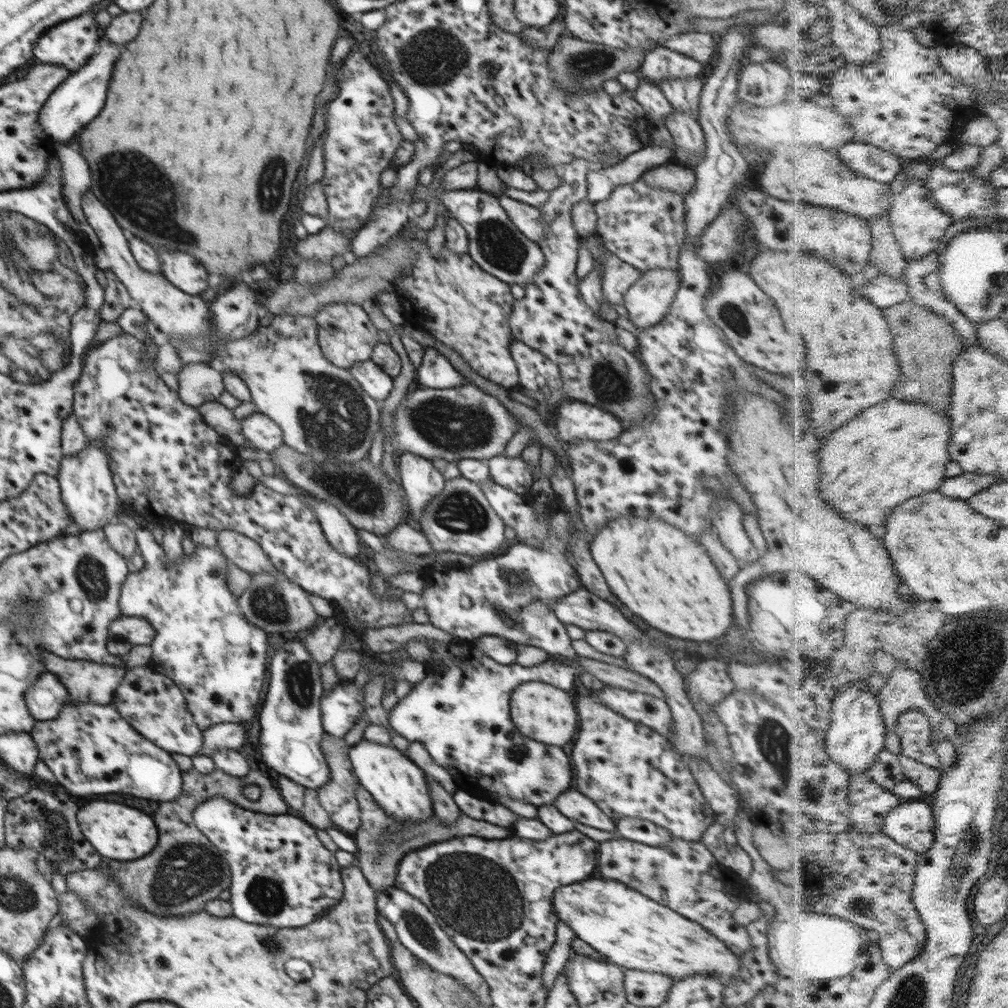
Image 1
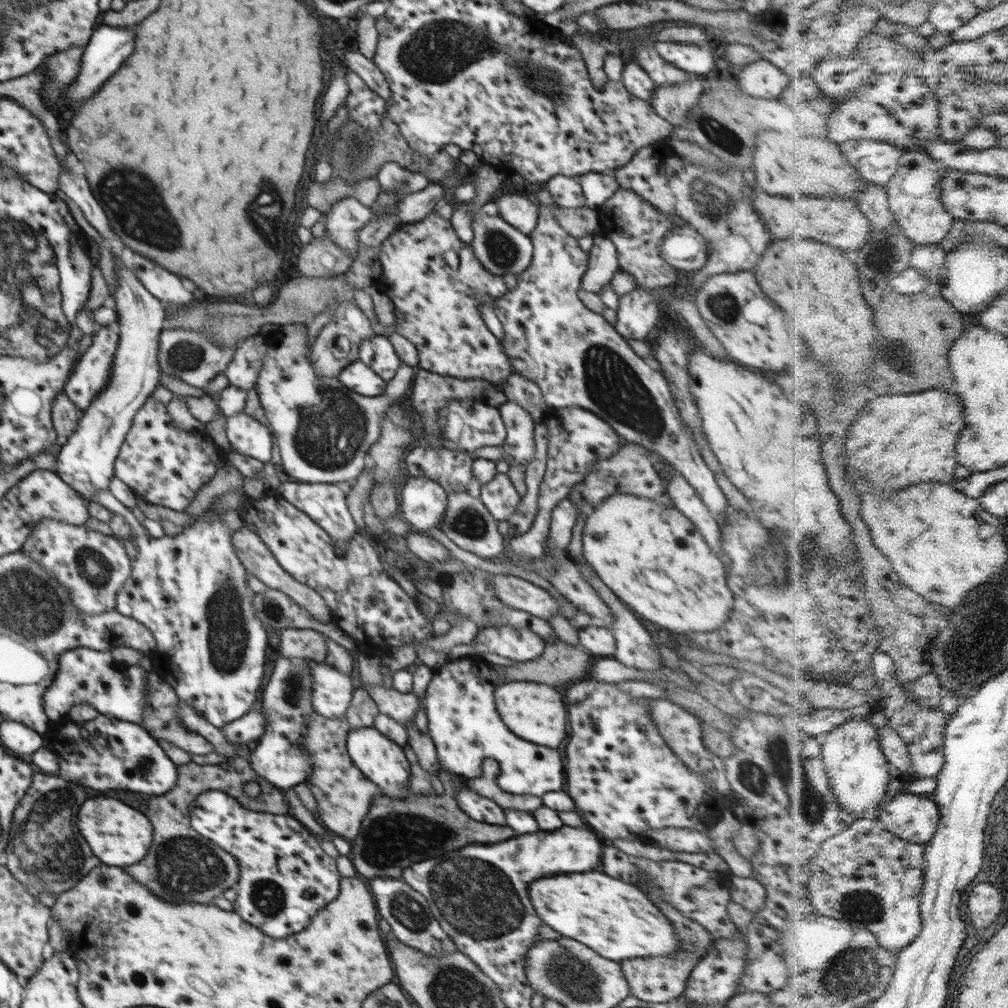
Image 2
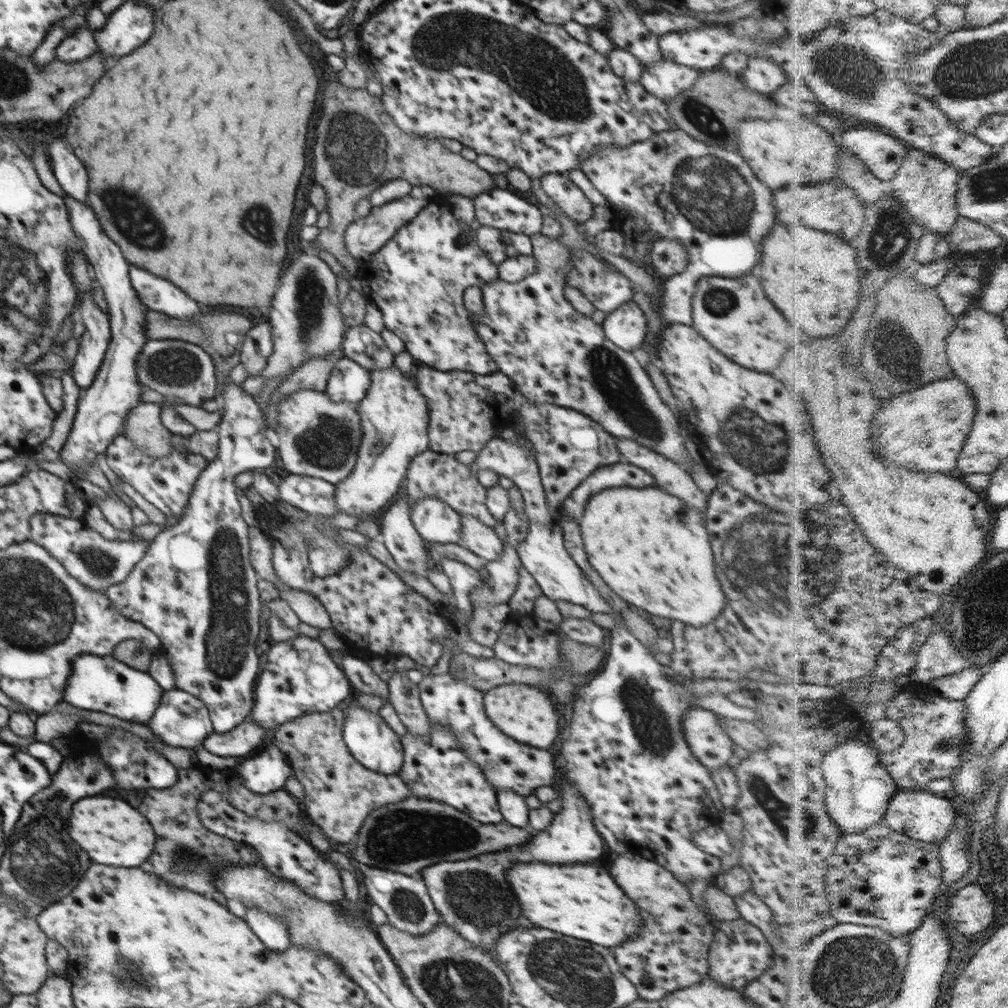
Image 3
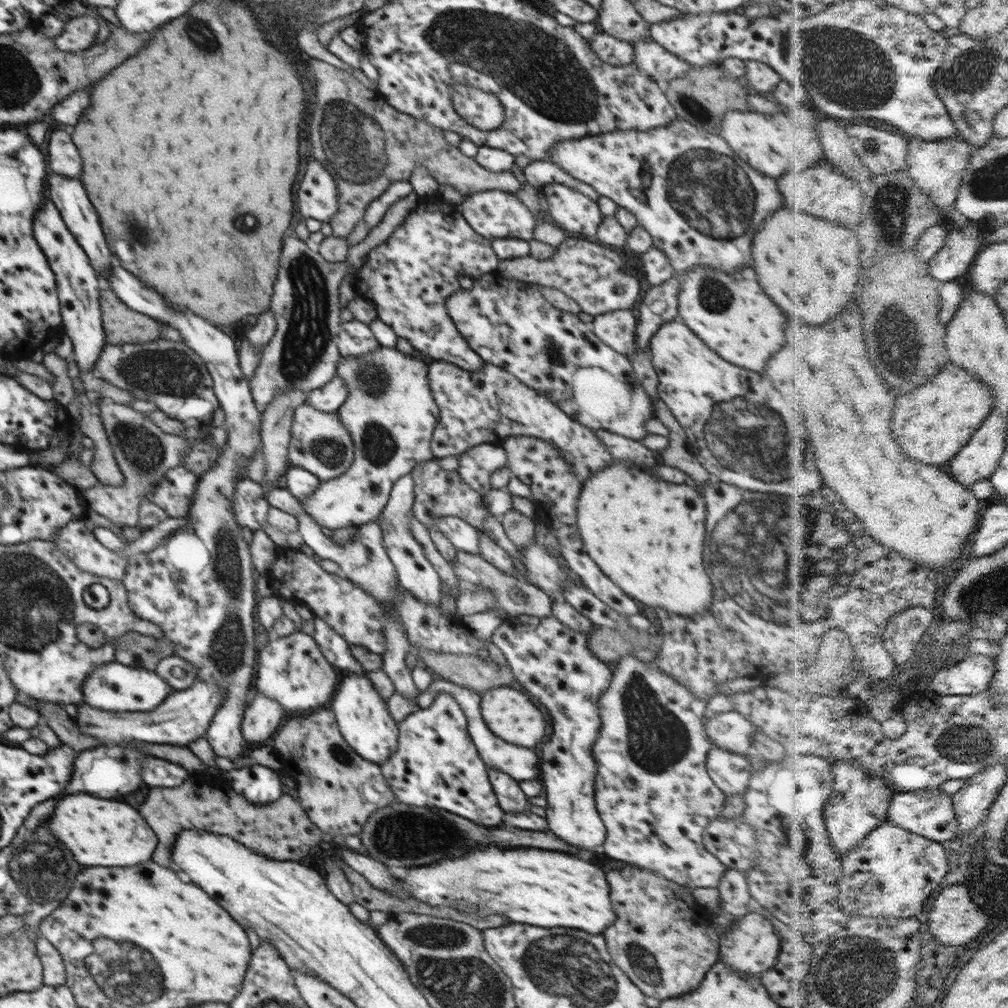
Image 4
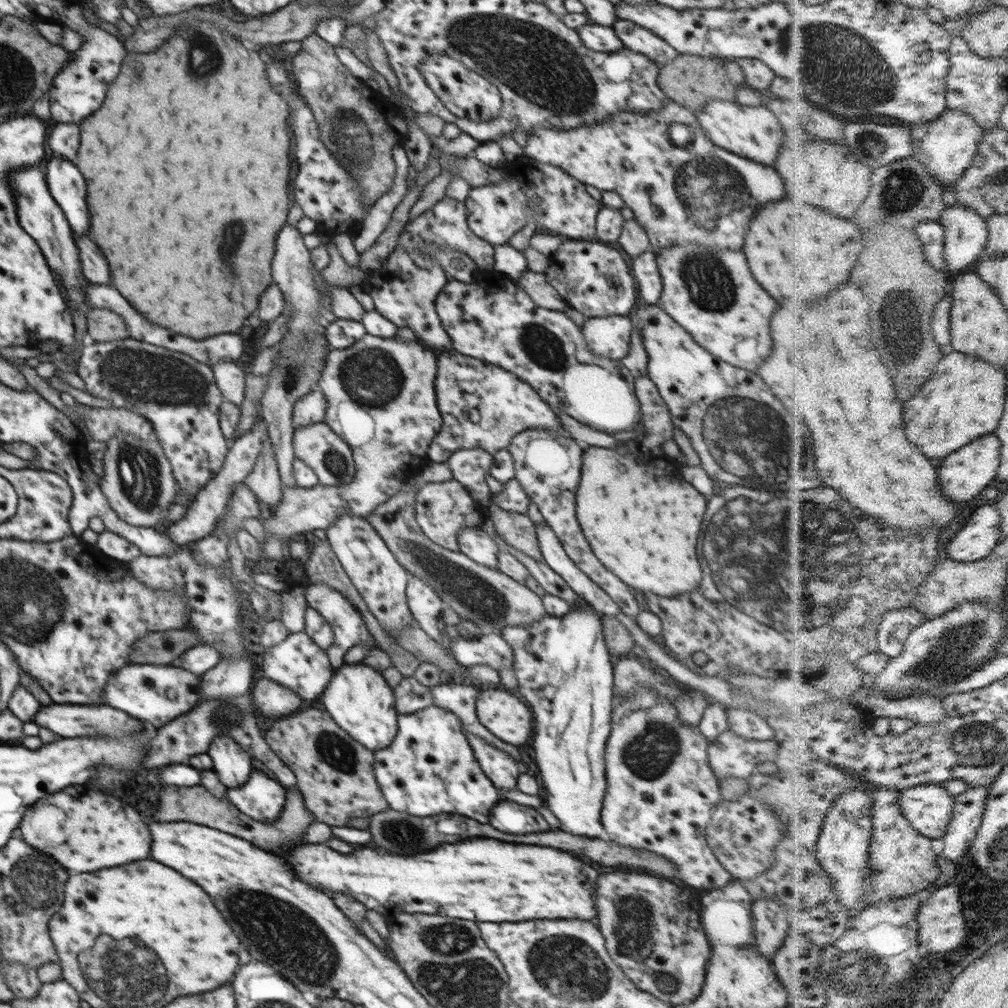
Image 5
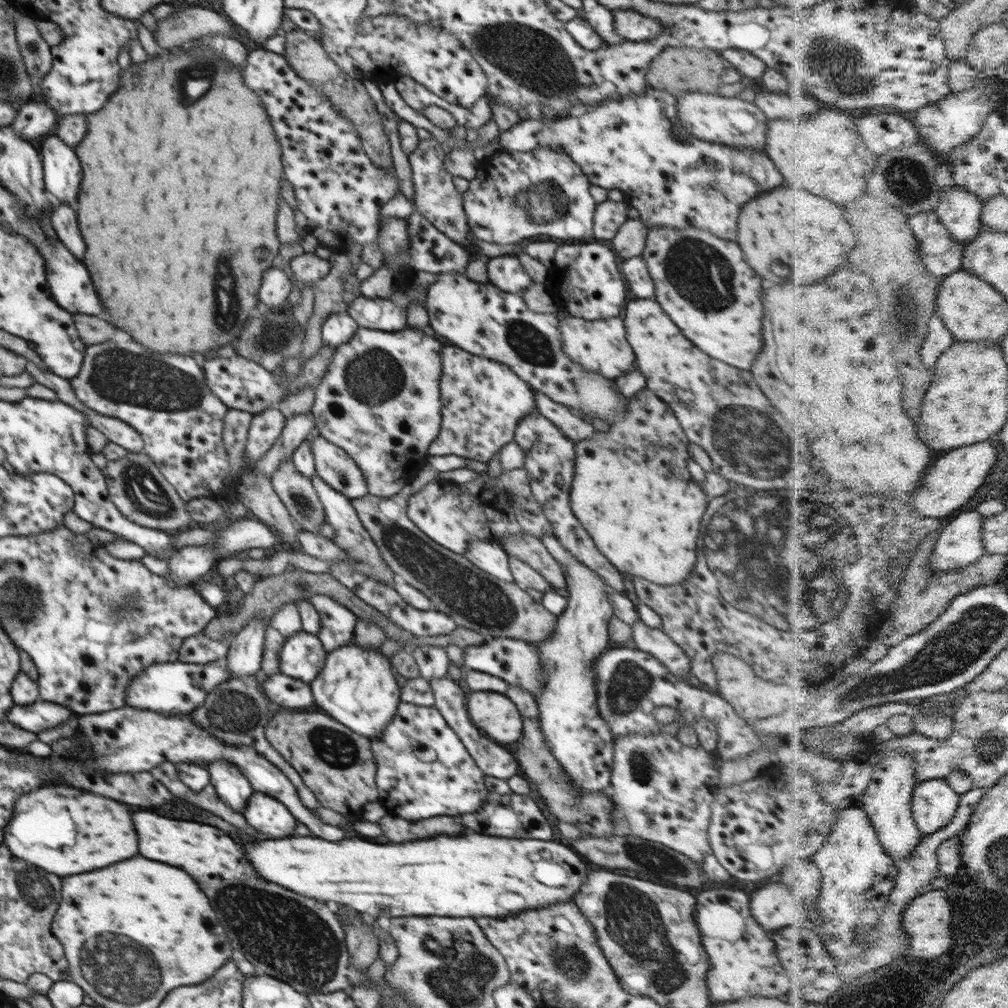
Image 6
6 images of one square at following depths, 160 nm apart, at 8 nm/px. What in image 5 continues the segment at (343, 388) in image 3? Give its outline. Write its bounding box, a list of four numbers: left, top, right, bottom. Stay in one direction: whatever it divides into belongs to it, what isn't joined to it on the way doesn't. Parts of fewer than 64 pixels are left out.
[293,388,327,427]

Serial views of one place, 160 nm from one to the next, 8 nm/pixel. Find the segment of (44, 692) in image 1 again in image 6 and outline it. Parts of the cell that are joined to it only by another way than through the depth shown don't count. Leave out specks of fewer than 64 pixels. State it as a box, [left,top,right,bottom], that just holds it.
[125,659,230,716]

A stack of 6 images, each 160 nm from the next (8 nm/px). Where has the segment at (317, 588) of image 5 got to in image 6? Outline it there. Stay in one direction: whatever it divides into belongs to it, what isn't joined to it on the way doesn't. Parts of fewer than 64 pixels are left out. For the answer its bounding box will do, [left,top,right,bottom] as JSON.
[308,594,357,653]

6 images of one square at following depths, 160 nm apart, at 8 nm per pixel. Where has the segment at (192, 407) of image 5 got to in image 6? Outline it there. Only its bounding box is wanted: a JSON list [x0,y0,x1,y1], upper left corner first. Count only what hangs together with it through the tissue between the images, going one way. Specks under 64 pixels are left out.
[69,340,252,503]

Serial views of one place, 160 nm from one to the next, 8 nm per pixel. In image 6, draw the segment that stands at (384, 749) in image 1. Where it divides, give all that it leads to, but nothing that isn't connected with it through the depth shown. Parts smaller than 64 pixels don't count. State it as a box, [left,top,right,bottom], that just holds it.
[310,639,401,738]

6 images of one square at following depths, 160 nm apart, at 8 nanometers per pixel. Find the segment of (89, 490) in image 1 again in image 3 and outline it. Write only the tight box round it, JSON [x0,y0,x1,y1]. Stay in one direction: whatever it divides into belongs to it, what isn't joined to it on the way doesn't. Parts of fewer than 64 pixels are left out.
[60,194,148,475]

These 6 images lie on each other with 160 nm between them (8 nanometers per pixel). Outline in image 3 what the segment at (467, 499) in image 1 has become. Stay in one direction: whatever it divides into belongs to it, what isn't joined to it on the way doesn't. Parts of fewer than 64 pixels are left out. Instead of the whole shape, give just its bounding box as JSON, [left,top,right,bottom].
[460,515,504,562]

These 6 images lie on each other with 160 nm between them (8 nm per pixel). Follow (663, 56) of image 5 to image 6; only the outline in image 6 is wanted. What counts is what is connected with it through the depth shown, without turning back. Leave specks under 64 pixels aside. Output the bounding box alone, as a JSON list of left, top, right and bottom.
[611,9,660,41]

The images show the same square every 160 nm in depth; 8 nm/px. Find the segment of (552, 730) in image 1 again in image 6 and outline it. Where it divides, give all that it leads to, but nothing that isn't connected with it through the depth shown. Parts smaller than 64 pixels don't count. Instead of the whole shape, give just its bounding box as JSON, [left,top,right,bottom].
[468,691,523,747]

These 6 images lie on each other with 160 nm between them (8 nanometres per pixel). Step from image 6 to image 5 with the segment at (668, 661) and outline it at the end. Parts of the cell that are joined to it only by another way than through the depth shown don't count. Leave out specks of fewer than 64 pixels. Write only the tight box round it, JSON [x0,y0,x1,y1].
[505,428,641,623]

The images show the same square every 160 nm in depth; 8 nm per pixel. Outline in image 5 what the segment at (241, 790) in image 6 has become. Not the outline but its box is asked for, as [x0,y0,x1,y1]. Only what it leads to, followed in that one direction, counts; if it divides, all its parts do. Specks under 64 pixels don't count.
[208,733,254,789]

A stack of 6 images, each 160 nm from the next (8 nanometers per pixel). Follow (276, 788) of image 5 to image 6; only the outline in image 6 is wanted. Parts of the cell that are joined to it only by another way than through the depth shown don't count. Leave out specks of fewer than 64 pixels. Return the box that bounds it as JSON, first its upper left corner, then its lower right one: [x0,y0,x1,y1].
[243,791,299,838]

